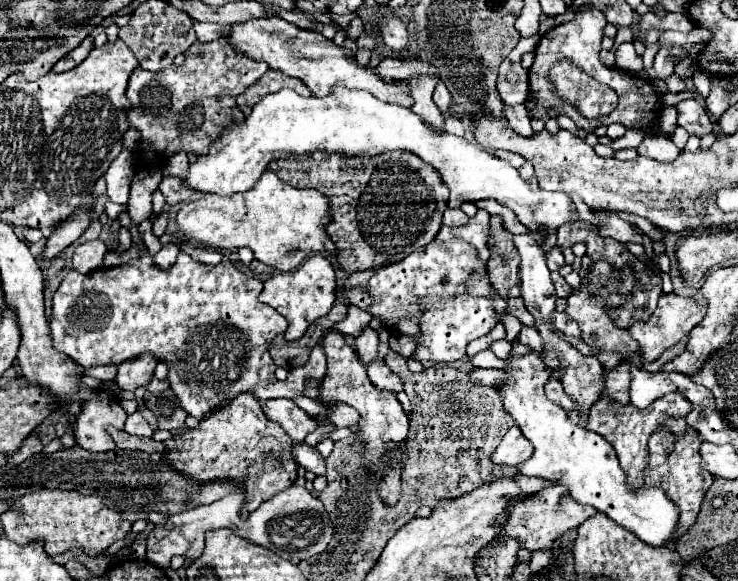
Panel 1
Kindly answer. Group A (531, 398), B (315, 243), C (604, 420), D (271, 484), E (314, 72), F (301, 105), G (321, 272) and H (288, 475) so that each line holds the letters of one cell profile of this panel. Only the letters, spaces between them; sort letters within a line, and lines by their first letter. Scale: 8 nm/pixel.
A
B
C
D H
E
F
G

